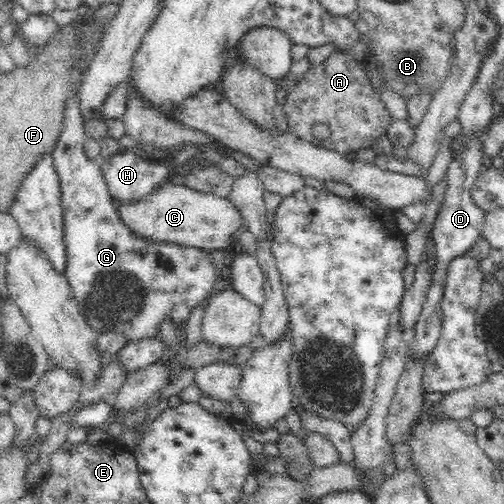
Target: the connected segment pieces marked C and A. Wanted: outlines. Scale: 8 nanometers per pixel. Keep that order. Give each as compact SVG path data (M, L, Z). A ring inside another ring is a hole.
M180 181L165 182L144 200L121 204L116 209L132 231L158 241L174 241L186 246L202 248L206 252L221 250L232 244L232 238L244 226L244 215L236 203L211 192L194 190Z
M337 50L325 61L313 66L310 65L304 76L296 82L296 86L290 88L290 92L286 94L283 109L288 130L316 146L336 151L341 155L370 148L370 146L374 146L374 142L380 136L386 136L386 132L388 132L388 128L390 128L393 121L392 114L390 114L390 110L386 108L386 104L382 100L381 90L378 92L378 89L374 87L370 75L368 75L368 65L364 61ZM317 124L324 124L330 128L330 135L327 138L318 139L314 137L312 128Z

